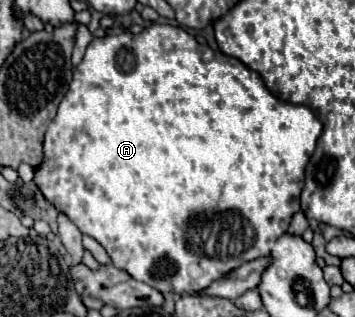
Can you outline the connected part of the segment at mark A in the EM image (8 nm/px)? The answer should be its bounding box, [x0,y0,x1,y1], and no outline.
[34,25,322,295]

